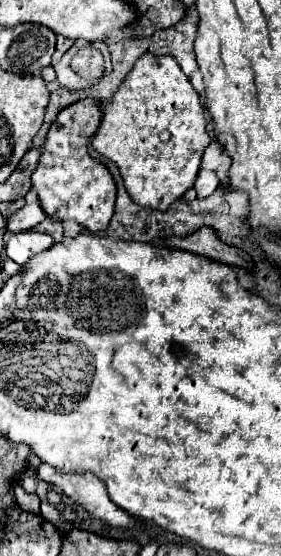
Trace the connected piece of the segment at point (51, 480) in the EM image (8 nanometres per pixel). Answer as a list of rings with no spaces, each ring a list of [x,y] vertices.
[[[40,464],[36,470],[38,480],[44,480],[52,486],[56,486],[64,496],[68,496],[72,502],[86,508],[92,516],[104,520],[110,526],[116,528],[130,528],[140,524],[136,518],[120,510],[106,492],[106,486],[102,480],[98,480],[92,474],[74,474],[74,472],[62,472],[54,466]]]

